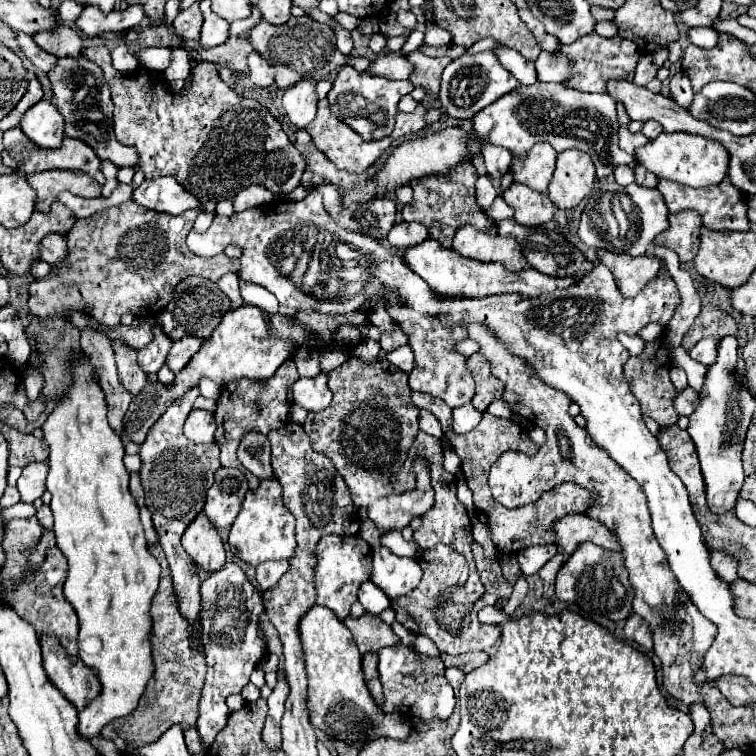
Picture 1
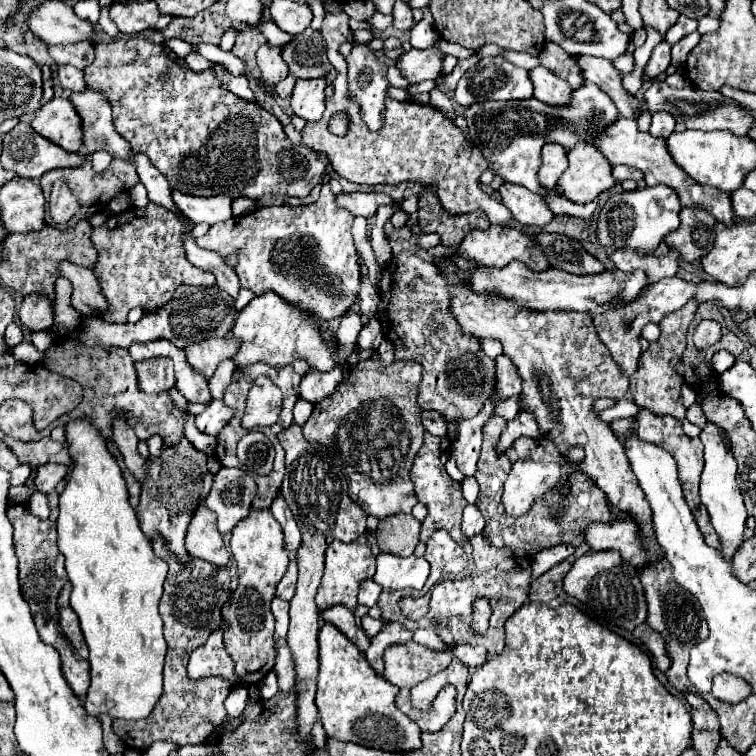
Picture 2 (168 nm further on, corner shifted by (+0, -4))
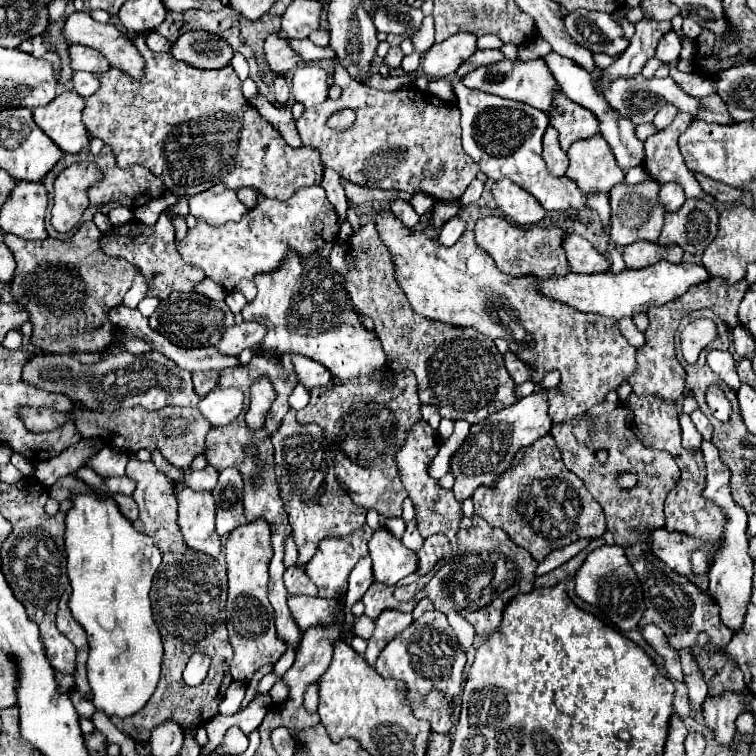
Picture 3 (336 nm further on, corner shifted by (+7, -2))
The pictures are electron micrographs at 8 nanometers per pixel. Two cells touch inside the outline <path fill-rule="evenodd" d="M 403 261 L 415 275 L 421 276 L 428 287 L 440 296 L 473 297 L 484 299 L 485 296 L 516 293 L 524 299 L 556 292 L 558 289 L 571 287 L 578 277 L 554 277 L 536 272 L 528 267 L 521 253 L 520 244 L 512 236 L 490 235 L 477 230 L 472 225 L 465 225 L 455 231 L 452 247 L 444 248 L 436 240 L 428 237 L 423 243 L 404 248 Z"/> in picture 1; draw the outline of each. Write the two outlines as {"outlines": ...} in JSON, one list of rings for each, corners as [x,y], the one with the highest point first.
{"outlines":[[[[472,225],[462,226],[455,231],[452,247],[464,258],[499,263],[510,272],[521,272],[528,267],[520,244],[512,236],[486,234]]],[[[431,237],[423,240],[423,243],[404,248],[404,251],[402,258],[408,268],[411,268],[415,275],[421,276],[421,279],[427,282],[428,287],[431,287],[432,291],[440,296],[484,299],[485,296],[490,295],[516,293],[523,295],[524,299],[534,299],[549,292],[556,292],[558,289],[571,287],[578,279],[578,277],[547,276],[530,267],[526,267],[521,272],[510,272],[499,263],[486,263],[464,258],[455,252],[453,247],[444,248]]]]}

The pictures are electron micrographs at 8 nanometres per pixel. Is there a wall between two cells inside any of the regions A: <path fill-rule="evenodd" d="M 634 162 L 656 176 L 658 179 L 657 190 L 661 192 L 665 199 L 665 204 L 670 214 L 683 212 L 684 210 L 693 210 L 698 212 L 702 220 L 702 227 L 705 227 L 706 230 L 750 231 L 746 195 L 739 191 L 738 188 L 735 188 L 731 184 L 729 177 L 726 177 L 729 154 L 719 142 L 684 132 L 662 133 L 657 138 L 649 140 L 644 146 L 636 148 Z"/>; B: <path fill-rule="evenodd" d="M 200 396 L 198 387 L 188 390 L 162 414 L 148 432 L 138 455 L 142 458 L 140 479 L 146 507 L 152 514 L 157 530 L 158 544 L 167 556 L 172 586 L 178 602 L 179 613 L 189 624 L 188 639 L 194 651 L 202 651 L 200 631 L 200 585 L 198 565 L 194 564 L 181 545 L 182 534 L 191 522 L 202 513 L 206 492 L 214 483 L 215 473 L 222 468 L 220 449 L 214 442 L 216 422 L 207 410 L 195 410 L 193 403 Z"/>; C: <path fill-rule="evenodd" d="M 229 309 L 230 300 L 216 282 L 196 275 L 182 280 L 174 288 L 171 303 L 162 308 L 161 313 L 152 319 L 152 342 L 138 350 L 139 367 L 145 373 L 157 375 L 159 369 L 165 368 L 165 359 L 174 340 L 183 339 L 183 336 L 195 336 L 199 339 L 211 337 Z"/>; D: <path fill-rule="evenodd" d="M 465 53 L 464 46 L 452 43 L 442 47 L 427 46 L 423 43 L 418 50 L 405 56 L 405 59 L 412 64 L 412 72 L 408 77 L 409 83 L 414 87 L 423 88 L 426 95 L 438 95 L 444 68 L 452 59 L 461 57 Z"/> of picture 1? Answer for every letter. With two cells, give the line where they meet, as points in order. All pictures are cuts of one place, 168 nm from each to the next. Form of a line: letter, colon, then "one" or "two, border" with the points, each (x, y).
A: two, border (725, 177), (716, 184), (697, 188), (663, 178), (658, 179)
B: two, border (194, 409), (186, 416), (182, 425), (182, 433), (195, 443), (205, 444), (213, 442)
C: two, border (157, 318), (162, 331), (172, 341)
D: two, border (417, 50), (429, 56), (445, 56), (451, 59)

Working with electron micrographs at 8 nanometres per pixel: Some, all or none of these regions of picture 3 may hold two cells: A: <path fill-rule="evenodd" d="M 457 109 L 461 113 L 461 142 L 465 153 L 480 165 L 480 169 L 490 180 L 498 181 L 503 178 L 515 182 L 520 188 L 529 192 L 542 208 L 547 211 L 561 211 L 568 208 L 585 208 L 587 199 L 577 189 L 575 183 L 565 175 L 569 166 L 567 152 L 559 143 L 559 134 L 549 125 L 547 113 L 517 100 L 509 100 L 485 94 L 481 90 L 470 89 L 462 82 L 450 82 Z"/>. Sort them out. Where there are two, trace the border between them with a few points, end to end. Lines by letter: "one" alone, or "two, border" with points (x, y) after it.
A: two, border (549, 125), (542, 136), (541, 158), (550, 173), (559, 176), (564, 175)

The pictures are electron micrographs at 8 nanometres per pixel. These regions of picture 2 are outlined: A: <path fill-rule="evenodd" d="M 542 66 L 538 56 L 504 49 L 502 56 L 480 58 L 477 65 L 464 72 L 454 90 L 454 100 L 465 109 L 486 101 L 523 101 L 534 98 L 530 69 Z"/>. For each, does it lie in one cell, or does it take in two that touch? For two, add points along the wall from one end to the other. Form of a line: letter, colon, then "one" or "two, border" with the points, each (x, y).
A: two, border (502, 54), (512, 63), (529, 69)

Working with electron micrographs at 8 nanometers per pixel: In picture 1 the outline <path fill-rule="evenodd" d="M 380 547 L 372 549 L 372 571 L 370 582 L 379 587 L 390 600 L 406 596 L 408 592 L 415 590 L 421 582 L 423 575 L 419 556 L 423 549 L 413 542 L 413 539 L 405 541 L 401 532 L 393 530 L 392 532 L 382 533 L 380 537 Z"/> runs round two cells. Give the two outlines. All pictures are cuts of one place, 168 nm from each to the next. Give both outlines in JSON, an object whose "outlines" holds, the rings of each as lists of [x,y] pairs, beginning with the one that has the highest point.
{"outlines":[[[[393,530],[392,532],[382,533],[380,537],[381,547],[387,548],[396,556],[419,558],[423,549],[418,544],[413,542],[413,539],[405,541],[401,532]]],[[[387,548],[372,549],[370,582],[390,600],[415,590],[423,575],[419,558],[396,556]]]]}

